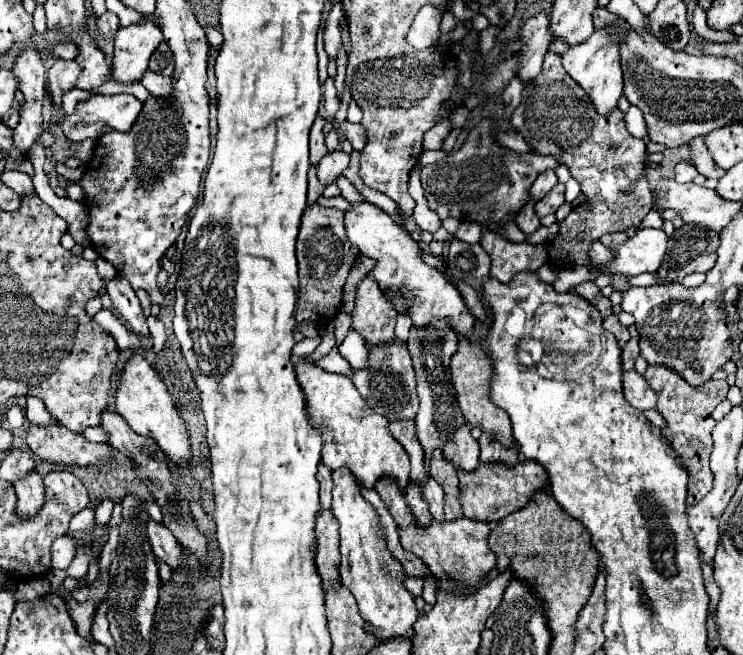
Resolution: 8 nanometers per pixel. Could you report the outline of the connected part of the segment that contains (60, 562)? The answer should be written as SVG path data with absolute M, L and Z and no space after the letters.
M69 535L57 538L51 547L51 568L65 570L72 562L75 553L76 541Z

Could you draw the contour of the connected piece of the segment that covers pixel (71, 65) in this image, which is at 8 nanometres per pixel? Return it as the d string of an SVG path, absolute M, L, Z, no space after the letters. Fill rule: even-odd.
M54 61L48 71L48 83L52 89L52 99L56 109L62 107L62 93L72 89L80 75L80 67L76 61Z

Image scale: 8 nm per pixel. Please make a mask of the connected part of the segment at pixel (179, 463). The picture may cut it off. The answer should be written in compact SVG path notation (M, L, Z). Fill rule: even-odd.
M138 353L132 355L132 359L126 363L126 369L120 377L120 385L116 391L116 411L128 421L128 425L138 435L152 437L166 453L166 457L172 461L172 465L176 465L180 471L188 467L192 459L192 451L190 451L190 437L186 425L176 411L176 403L170 397L168 387L154 371L154 367Z

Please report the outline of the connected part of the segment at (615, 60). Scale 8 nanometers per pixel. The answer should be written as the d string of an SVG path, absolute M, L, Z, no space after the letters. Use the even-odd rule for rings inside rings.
M594 31L592 37L576 47L570 47L564 55L562 55L562 65L566 69L566 73L580 83L580 87L588 93L590 101L594 103L596 111L600 115L610 115L610 111L614 111L618 107L618 101L622 97L622 69L620 69L620 55L618 55L618 39L614 39L614 35L610 35L610 31Z

